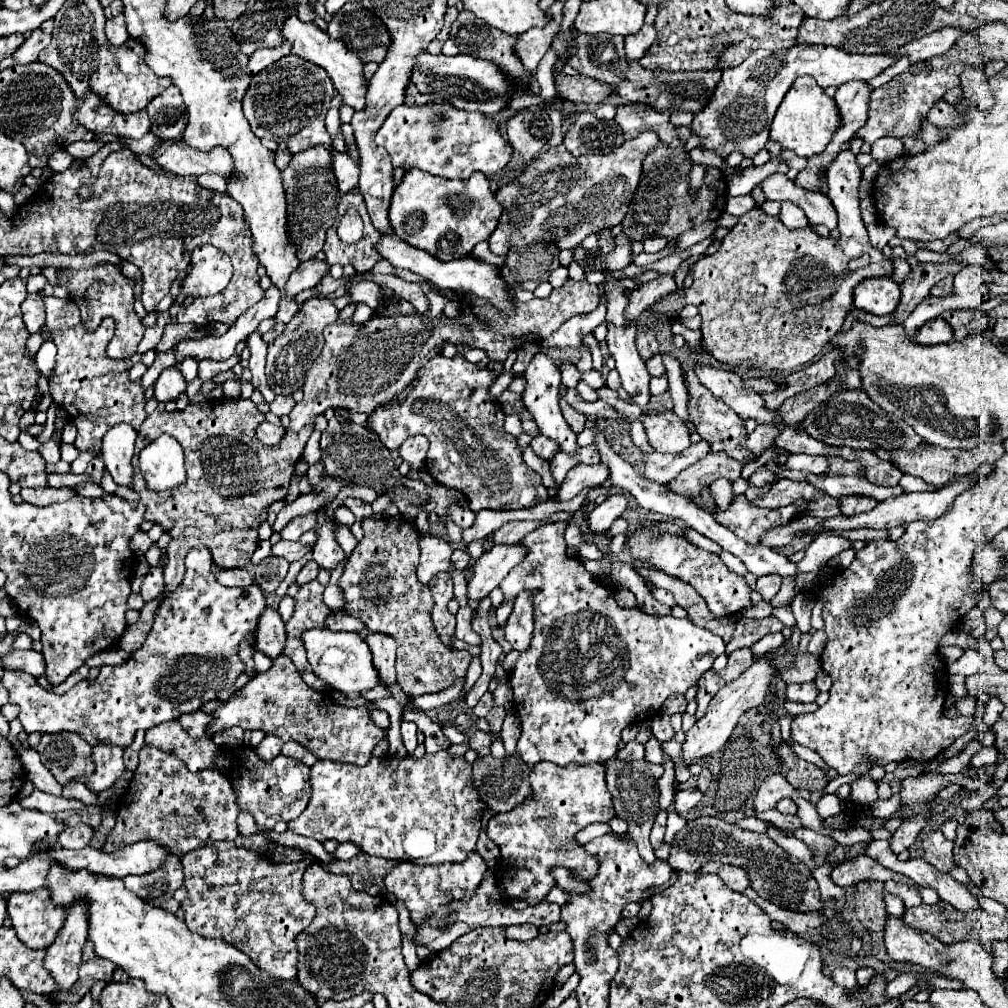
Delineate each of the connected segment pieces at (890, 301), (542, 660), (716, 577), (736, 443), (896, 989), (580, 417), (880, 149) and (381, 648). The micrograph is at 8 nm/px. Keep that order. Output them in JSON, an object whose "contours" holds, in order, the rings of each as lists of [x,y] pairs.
{"contours":[[[[891,277],[865,279],[855,287],[853,293],[853,305],[873,315],[893,313],[895,307],[899,305],[899,299],[901,299],[899,285]]],[[[559,521],[529,533],[521,541],[521,545],[527,547],[527,557],[499,585],[505,601],[515,599],[523,589],[535,593],[533,643],[525,653],[521,653],[511,671],[513,701],[519,709],[517,715],[523,729],[517,753],[531,765],[539,761],[551,761],[561,767],[569,763],[605,763],[617,753],[621,731],[625,727],[639,723],[643,717],[655,717],[669,695],[685,693],[705,671],[711,669],[715,657],[725,653],[719,635],[693,625],[689,619],[647,615],[641,609],[619,607],[611,591],[597,585],[595,577],[583,569],[579,559],[567,557],[567,543],[563,539],[565,527],[567,521]]],[[[643,527],[637,529],[631,537],[629,537],[629,549],[631,555],[643,563],[649,563],[689,585],[693,585],[693,589],[697,589],[697,593],[707,601],[709,611],[715,617],[727,617],[727,615],[737,615],[743,607],[751,605],[751,589],[747,587],[745,579],[739,577],[737,573],[733,573],[719,555],[713,555],[705,549],[699,549],[697,545],[681,539],[681,537],[673,537],[673,535],[661,535],[655,537],[653,527]]],[[[689,371],[685,375],[685,385],[687,385],[689,393],[691,393],[691,399],[689,399],[689,417],[695,423],[697,433],[711,445],[711,451],[713,453],[715,451],[725,451],[725,453],[729,453],[729,457],[733,457],[737,461],[743,461],[743,463],[755,461],[757,455],[743,447],[743,439],[747,437],[747,429],[743,425],[741,417],[737,417],[737,413],[733,413],[733,409],[729,409],[721,399],[713,397],[713,393],[709,393],[709,389],[705,389],[697,381],[697,375],[693,371]]],[[[916,973],[899,974],[887,984],[887,999],[898,998],[900,995],[916,987],[917,984],[918,977]]],[[[561,385],[561,411],[563,411],[563,417],[565,417],[565,421],[569,423],[569,427],[573,427],[573,429],[575,429],[575,433],[581,433],[581,431],[585,429],[587,415],[579,413],[577,409],[573,409],[573,407],[563,399],[565,391],[567,391],[567,387],[565,387],[565,385]]],[[[883,137],[883,139],[877,139],[873,145],[871,145],[871,157],[879,163],[879,165],[885,165],[897,157],[905,154],[904,146],[899,138],[895,137]]],[[[369,633],[365,637],[371,655],[373,655],[373,665],[377,665],[377,671],[381,673],[381,685],[391,687],[397,681],[395,675],[395,641],[389,635],[383,633]]]]}

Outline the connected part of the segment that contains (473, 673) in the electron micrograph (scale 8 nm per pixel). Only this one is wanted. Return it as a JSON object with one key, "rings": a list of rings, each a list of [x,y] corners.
{"rings":[[[473,657],[471,665],[469,665],[469,671],[467,671],[467,675],[465,675],[463,695],[467,695],[467,693],[473,689],[473,685],[475,685],[475,683],[477,683],[477,679],[479,679],[479,675],[481,675],[481,661],[479,661],[477,657]]]}

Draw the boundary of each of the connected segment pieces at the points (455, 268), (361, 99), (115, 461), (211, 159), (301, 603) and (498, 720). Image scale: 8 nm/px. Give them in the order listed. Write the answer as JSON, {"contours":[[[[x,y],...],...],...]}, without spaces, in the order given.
{"contours":[[[[381,235],[379,243],[375,245],[377,253],[381,253],[383,259],[387,259],[393,267],[401,267],[401,269],[409,269],[425,279],[429,279],[433,285],[437,285],[439,289],[451,289],[451,291],[461,291],[461,293],[475,293],[479,297],[485,297],[489,299],[497,309],[513,315],[515,313],[515,307],[513,307],[513,301],[509,297],[509,291],[505,287],[505,279],[501,275],[501,271],[489,263],[483,263],[483,261],[475,261],[475,259],[469,259],[469,257],[463,257],[463,259],[457,259],[457,261],[449,261],[449,263],[443,263],[443,261],[437,261],[435,257],[431,257],[429,253],[423,253],[421,249],[413,249],[411,245],[405,245],[405,241],[401,241],[399,237],[395,235]]],[[[293,11],[291,17],[287,19],[285,27],[283,27],[283,35],[289,43],[293,43],[293,53],[297,57],[303,57],[319,67],[323,67],[335,89],[341,93],[343,97],[343,103],[353,107],[355,111],[357,109],[365,109],[365,93],[367,93],[367,79],[365,79],[365,63],[363,59],[359,59],[359,55],[351,55],[349,49],[345,49],[345,45],[337,39],[331,39],[325,31],[321,31],[315,23],[301,23],[297,19],[297,13]]],[[[119,423],[113,429],[109,429],[107,435],[103,437],[103,451],[101,451],[101,457],[113,481],[129,489],[133,487],[133,473],[135,473],[131,465],[135,437],[137,437],[137,431],[131,425]]],[[[161,141],[150,155],[155,163],[169,173],[175,175],[203,175],[203,173],[219,173],[229,177],[233,173],[233,159],[223,149],[199,151],[185,141]]],[[[311,581],[311,583],[301,585],[297,595],[293,597],[295,599],[295,613],[285,623],[285,629],[287,629],[285,655],[291,657],[297,671],[301,673],[303,681],[311,689],[317,689],[319,693],[329,693],[331,687],[325,685],[325,681],[321,681],[319,677],[315,677],[315,673],[309,669],[305,649],[303,649],[303,641],[301,641],[303,631],[307,631],[307,629],[323,629],[325,627],[325,619],[327,619],[327,615],[331,611],[323,603],[323,591],[325,591],[325,587],[321,583]]],[[[493,707],[493,709],[489,711],[489,715],[487,715],[487,723],[491,725],[491,729],[493,729],[495,733],[501,731],[501,723],[503,723],[505,715],[507,715],[507,711],[505,711],[503,707]]]]}

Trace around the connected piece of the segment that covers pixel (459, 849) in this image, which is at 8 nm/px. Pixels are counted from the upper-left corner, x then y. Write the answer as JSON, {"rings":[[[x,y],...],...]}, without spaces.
{"rings":[[[439,751],[433,755],[425,753],[421,759],[409,755],[401,759],[395,755],[371,757],[363,767],[317,761],[311,767],[311,801],[297,819],[289,821],[289,829],[297,835],[313,837],[317,841],[351,841],[367,855],[393,861],[421,863],[419,859],[433,857],[429,863],[461,863],[471,851],[475,851],[485,809],[473,785],[471,769],[473,765],[467,763],[465,757],[453,757],[449,751]]]}

